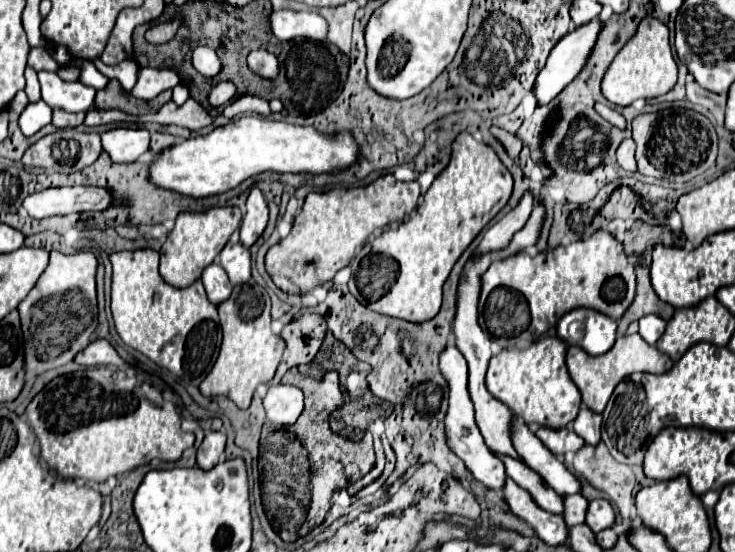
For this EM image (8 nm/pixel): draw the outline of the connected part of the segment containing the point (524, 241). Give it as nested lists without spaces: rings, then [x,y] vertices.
[[[536,206],[532,210],[532,216],[528,218],[526,226],[514,234],[510,246],[506,250],[502,250],[498,254],[498,258],[506,258],[514,252],[520,252],[520,250],[526,250],[528,246],[534,246],[536,240],[538,240],[538,234],[540,234],[540,228],[542,228],[542,222],[544,222],[544,208],[542,206]]]

